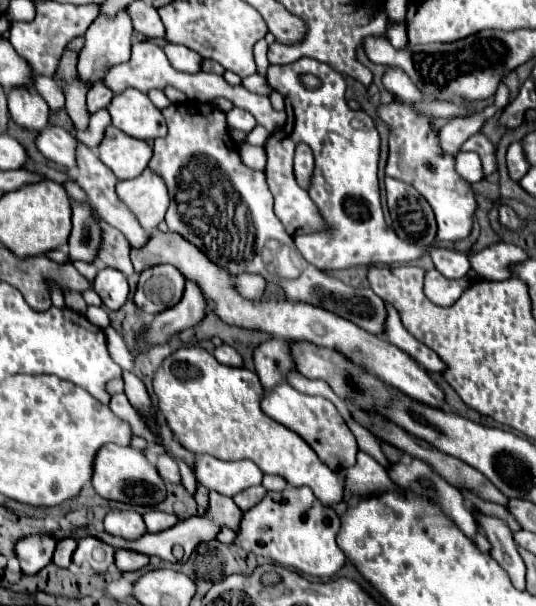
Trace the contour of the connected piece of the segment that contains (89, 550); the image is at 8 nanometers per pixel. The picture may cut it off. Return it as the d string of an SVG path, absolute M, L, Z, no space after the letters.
M85 536L81 538L77 550L73 552L73 564L77 566L91 566L97 574L105 574L107 568L113 564L113 548L107 546L105 542Z

